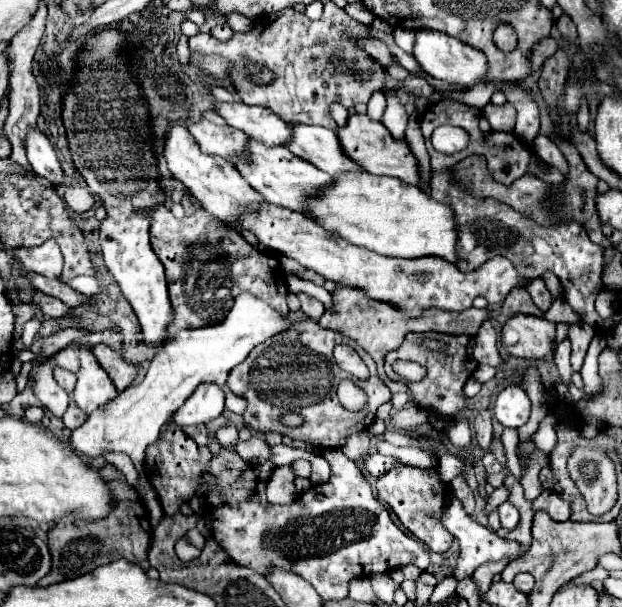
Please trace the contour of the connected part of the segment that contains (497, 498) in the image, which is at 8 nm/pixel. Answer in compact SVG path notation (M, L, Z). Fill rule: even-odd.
M500 486L500 488L496 488L490 496L488 496L488 504L486 504L486 512L490 514L494 508L498 508L500 504L504 504L506 500L508 500L508 488L506 486Z

